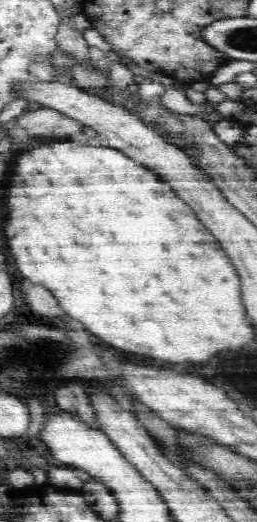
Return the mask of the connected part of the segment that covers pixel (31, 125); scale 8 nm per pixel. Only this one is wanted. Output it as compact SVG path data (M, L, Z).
M41 106L29 109L17 119L17 125L23 127L32 136L67 136L85 126L76 117L70 117L56 109Z

